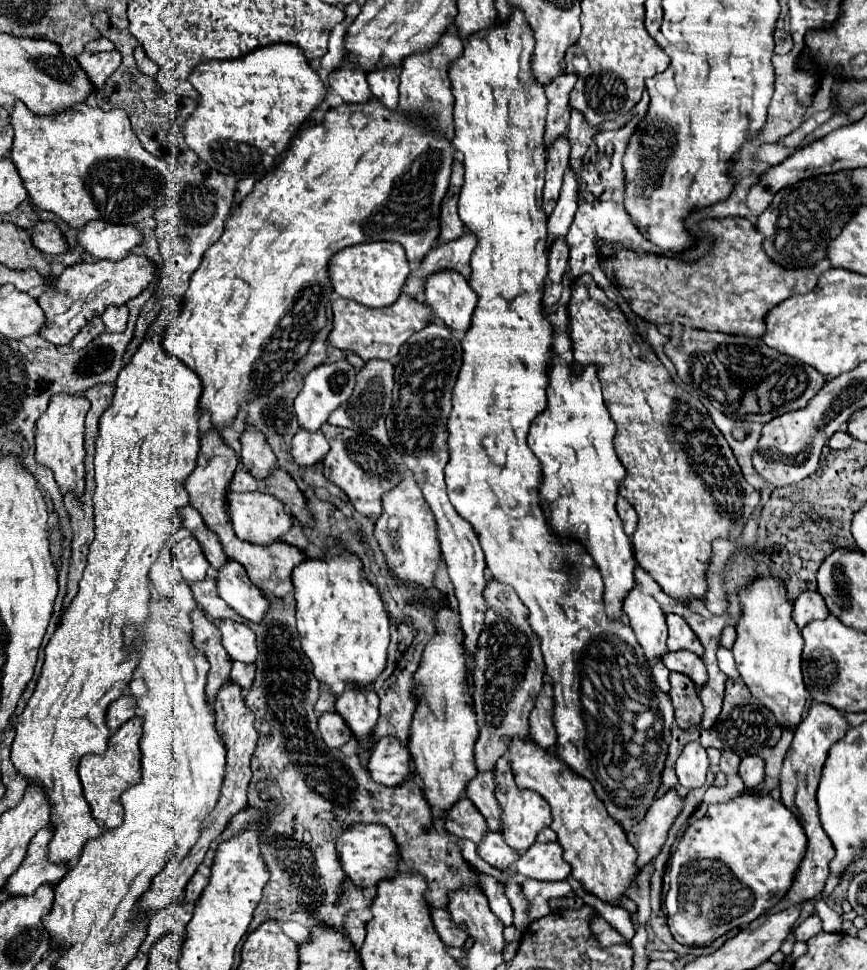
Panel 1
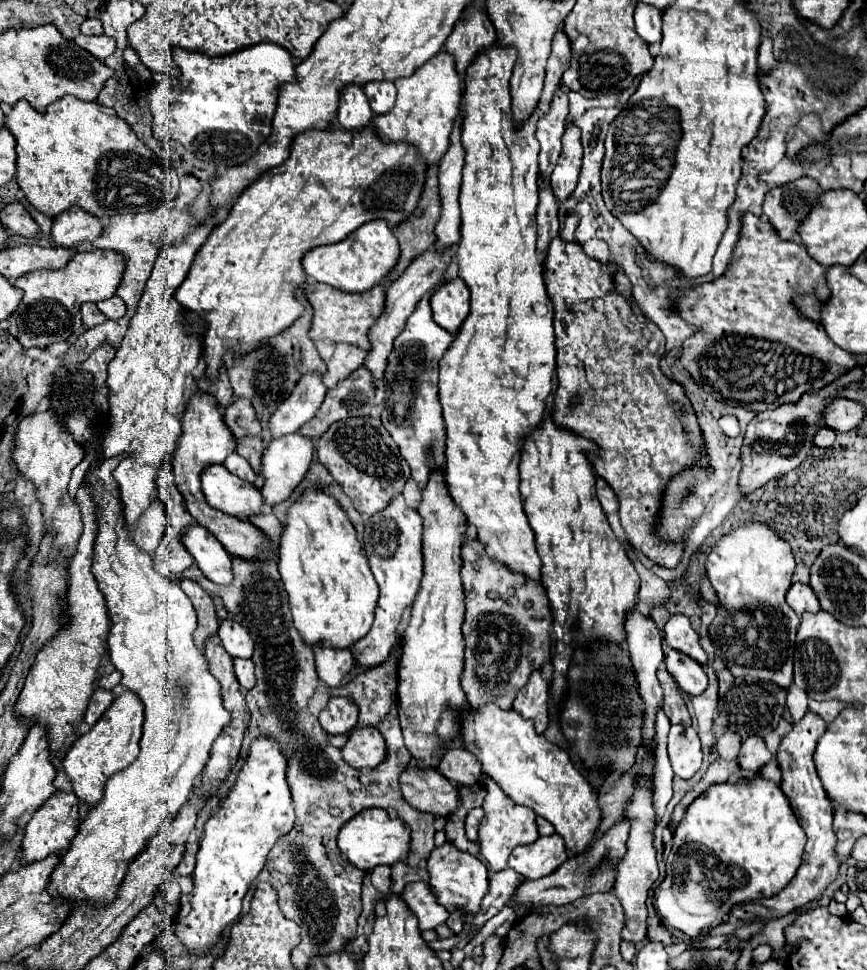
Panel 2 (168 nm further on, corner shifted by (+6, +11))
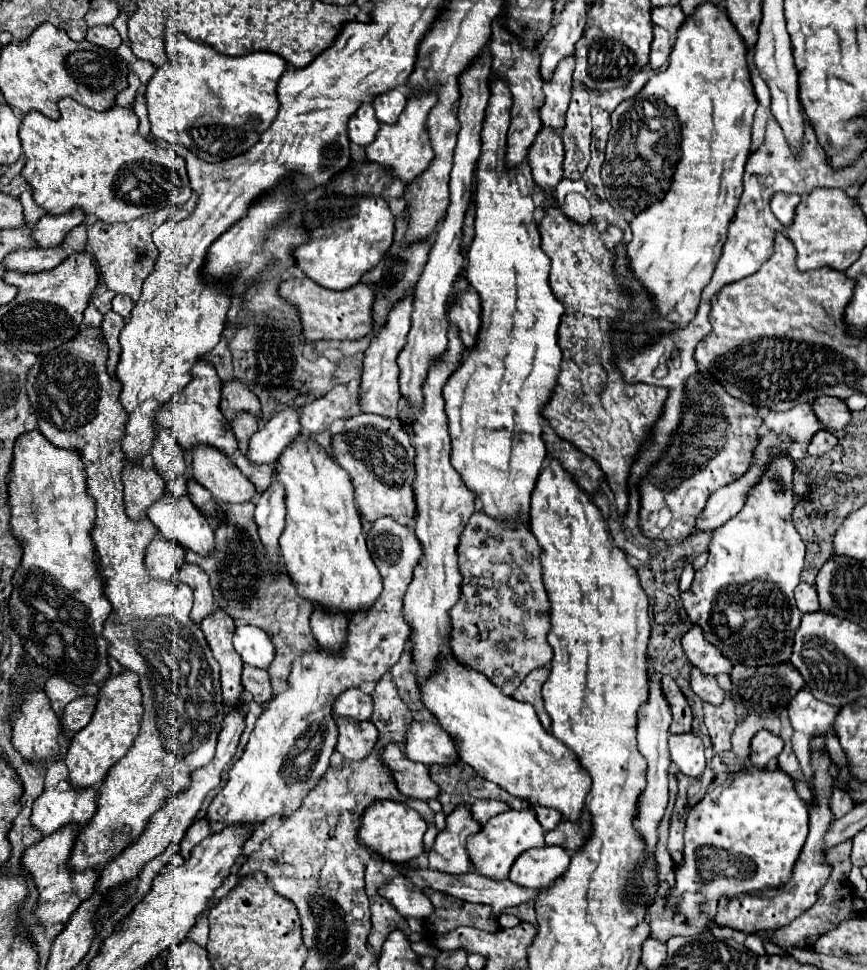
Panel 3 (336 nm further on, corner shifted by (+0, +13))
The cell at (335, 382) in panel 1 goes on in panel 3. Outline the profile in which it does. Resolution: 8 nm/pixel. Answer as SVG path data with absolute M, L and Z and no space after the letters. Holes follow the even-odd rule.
M286 408L264 424L252 438L246 458L252 464L274 464L286 444L300 434L300 418L294 408Z

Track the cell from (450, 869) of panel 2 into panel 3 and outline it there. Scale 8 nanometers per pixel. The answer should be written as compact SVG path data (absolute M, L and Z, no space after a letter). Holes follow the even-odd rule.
M458 806L446 816L446 828L438 832L434 846L428 852L430 868L450 874L466 874L472 864L468 864L466 840L470 834L480 830L480 822L470 814L470 806Z

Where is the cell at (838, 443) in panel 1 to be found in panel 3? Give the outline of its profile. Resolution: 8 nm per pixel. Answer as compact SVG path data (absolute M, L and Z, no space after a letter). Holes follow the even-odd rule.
M820 430L820 432L816 432L814 438L812 438L812 442L810 442L810 446L808 446L808 454L810 454L810 456L822 456L822 454L830 452L836 444L838 444L838 440L836 440L834 434L830 434L828 430Z

